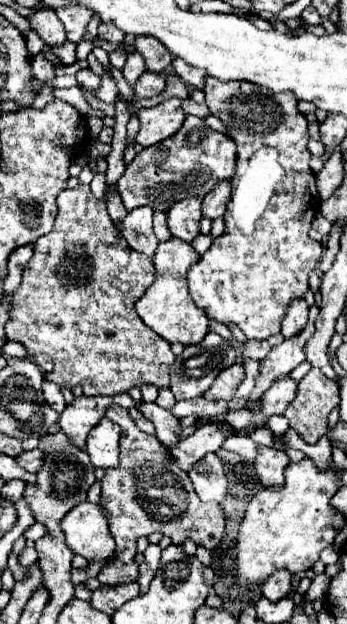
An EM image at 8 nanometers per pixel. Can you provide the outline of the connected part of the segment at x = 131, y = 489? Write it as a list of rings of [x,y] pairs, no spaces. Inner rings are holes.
[[[110,406],[106,410],[106,418],[120,424],[120,466],[106,470],[102,482],[100,504],[110,512],[108,526],[116,540],[114,560],[132,562],[136,556],[136,540],[140,536],[150,536],[152,532],[166,534],[172,544],[184,544],[186,540],[194,540],[198,546],[208,550],[216,550],[222,542],[226,518],[224,512],[214,504],[200,502],[198,494],[194,494],[194,486],[190,486],[190,476],[184,470],[178,470],[178,462],[166,454],[166,446],[162,446],[152,434],[146,434],[134,426],[128,410],[122,406]]]

